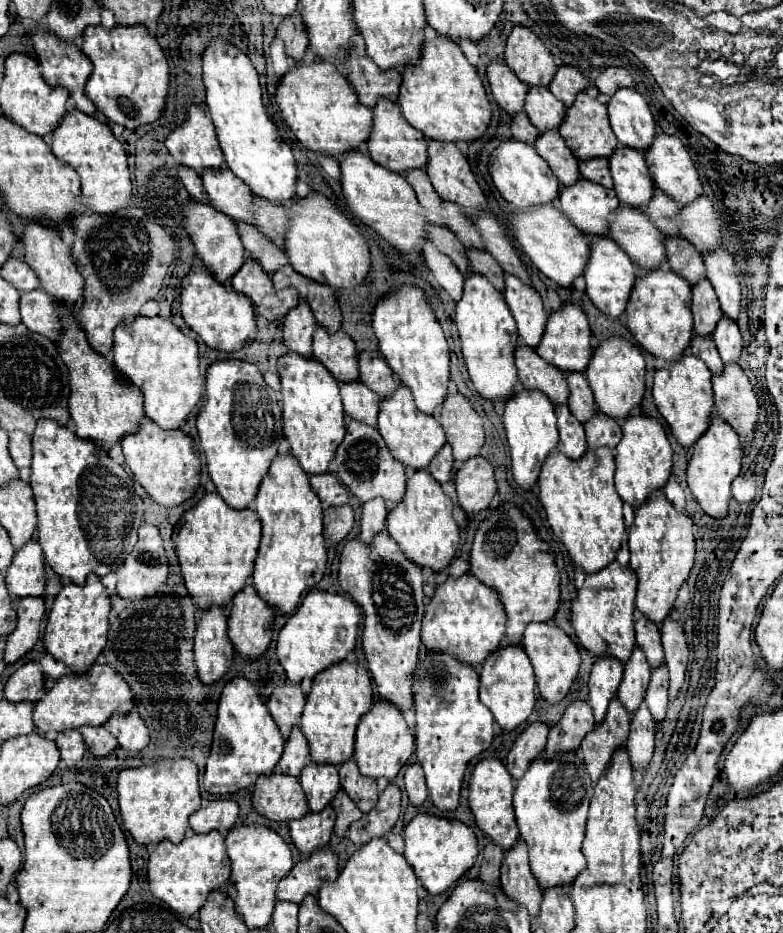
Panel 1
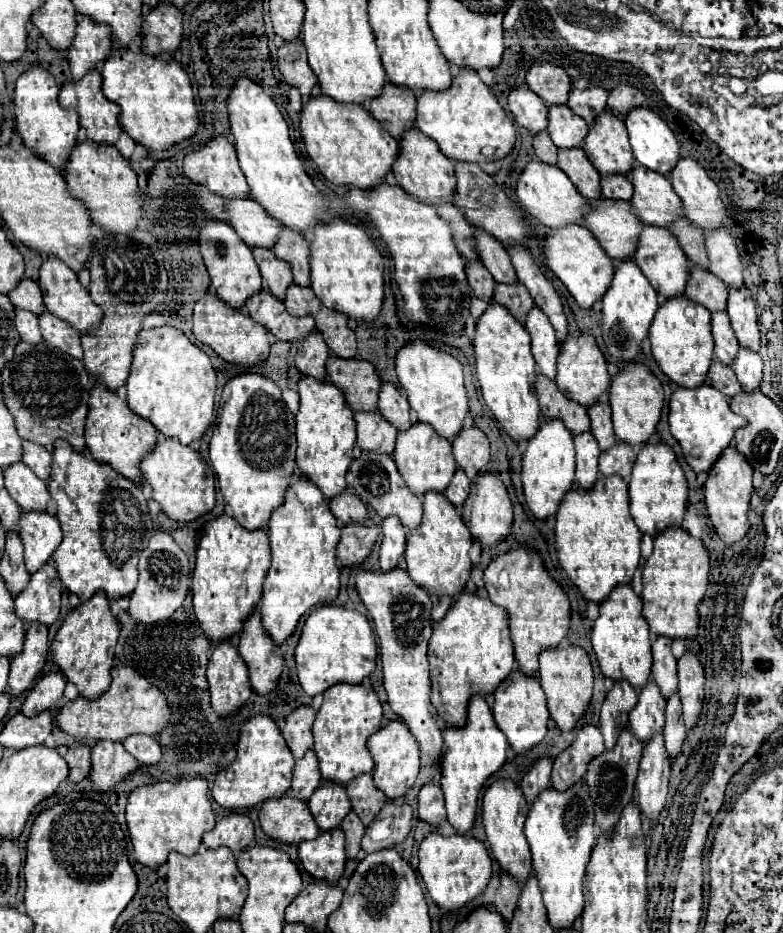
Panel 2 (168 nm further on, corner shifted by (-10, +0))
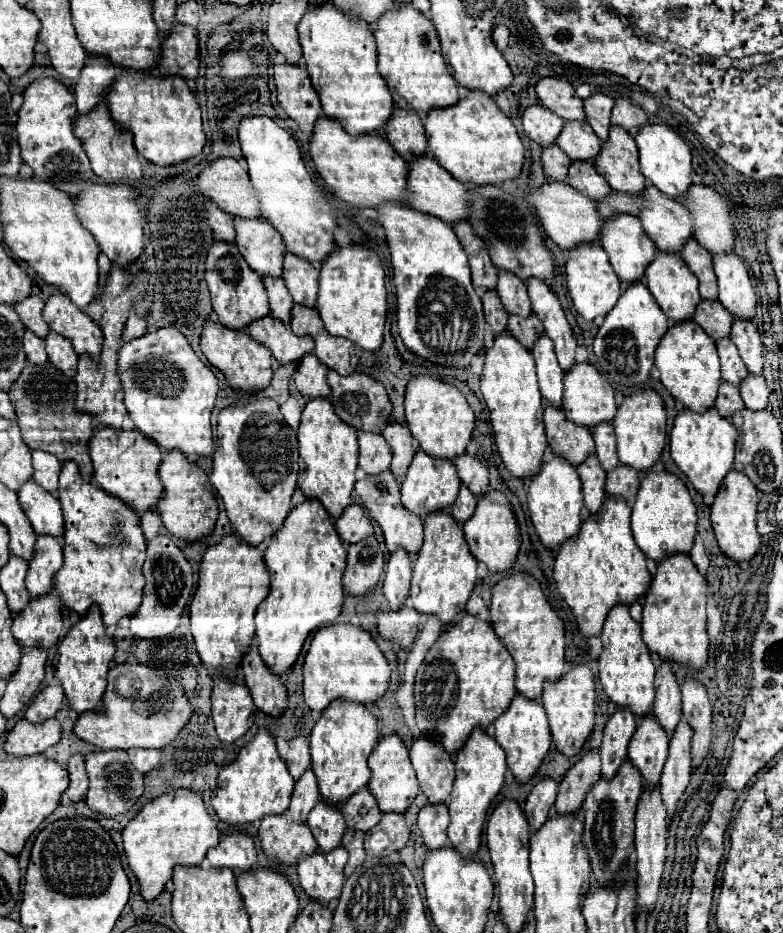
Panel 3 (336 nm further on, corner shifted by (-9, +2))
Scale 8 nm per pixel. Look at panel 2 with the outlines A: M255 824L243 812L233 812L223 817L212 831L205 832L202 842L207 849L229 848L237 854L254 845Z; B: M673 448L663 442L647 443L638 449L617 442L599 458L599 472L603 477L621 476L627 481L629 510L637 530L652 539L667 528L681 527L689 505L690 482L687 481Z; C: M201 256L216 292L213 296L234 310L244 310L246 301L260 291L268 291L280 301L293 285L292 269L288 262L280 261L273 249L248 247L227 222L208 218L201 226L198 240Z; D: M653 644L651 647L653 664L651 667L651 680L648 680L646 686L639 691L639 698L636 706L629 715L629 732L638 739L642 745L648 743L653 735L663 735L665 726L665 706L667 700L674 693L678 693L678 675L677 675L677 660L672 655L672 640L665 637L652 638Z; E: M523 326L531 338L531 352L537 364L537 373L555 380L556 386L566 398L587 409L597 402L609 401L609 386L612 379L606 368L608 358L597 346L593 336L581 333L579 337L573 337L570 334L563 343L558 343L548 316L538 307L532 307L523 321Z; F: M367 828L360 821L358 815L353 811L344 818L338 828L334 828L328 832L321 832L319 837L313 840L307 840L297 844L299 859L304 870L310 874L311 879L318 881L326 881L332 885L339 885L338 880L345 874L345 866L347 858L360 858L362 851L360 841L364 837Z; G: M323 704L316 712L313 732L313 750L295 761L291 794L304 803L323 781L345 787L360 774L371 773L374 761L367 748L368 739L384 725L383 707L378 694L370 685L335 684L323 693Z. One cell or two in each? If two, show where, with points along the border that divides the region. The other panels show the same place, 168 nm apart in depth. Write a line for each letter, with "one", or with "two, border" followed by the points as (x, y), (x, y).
A: one
B: two, border (637, 449), (633, 465), (628, 481)
C: two, border (251, 249), (258, 269), (264, 289)
D: two, border (651, 678), (659, 690), (666, 701)
E: two, border (560, 344), (560, 350), (556, 359), (555, 379)
F: two, border (339, 826), (344, 834), (344, 853), (347, 857)
G: two, border (313, 750), (318, 765), (323, 780)

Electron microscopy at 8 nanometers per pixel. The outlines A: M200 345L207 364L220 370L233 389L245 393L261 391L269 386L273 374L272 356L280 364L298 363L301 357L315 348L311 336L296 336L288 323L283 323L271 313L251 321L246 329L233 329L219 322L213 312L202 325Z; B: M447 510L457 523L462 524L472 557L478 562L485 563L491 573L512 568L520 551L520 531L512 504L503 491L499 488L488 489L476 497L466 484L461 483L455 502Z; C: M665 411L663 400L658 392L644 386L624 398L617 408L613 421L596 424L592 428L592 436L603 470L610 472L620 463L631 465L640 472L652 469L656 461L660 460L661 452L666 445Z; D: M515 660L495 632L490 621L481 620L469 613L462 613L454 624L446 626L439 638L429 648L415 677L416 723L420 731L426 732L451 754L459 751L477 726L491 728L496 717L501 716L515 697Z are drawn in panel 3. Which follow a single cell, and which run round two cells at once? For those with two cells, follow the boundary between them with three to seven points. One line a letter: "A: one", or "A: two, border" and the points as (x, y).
A: two, border (246, 329), (259, 341), (272, 355)
B: two, border (477, 497), (473, 511), (461, 523)
C: two, border (612, 421), (617, 457), (620, 462)
D: one

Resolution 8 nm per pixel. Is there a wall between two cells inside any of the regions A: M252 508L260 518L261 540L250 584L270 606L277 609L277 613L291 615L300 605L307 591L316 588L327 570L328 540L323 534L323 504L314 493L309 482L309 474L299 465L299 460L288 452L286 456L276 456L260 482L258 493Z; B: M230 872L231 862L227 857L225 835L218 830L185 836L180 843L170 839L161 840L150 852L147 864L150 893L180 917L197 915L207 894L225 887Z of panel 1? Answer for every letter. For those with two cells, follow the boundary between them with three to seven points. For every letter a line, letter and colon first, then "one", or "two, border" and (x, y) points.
A: one
B: one

